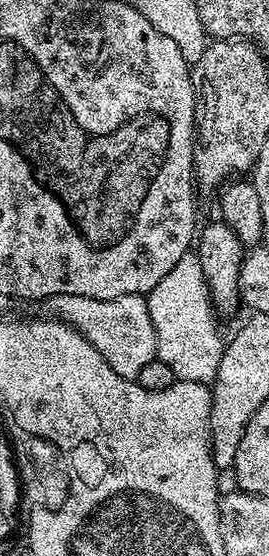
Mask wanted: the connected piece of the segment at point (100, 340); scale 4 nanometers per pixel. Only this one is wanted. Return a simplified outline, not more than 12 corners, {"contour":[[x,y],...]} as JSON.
{"contour":[[55,295],[49,316],[75,329],[118,377],[156,358],[143,295]]}

